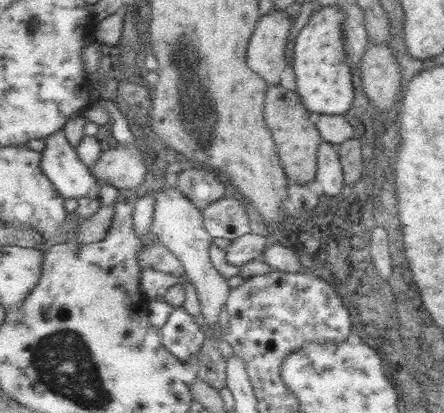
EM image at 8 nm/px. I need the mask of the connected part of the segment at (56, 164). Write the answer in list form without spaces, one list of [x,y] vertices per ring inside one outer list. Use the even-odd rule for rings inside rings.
[[[59,131],[46,141],[42,167],[58,191],[66,198],[91,197],[99,181],[91,165],[81,159],[79,151],[71,144],[66,131]]]

